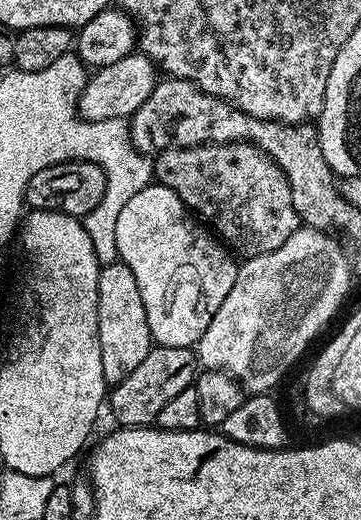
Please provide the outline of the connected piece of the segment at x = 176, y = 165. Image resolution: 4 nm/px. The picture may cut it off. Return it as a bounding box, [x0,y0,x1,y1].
[153,143,298,260]

